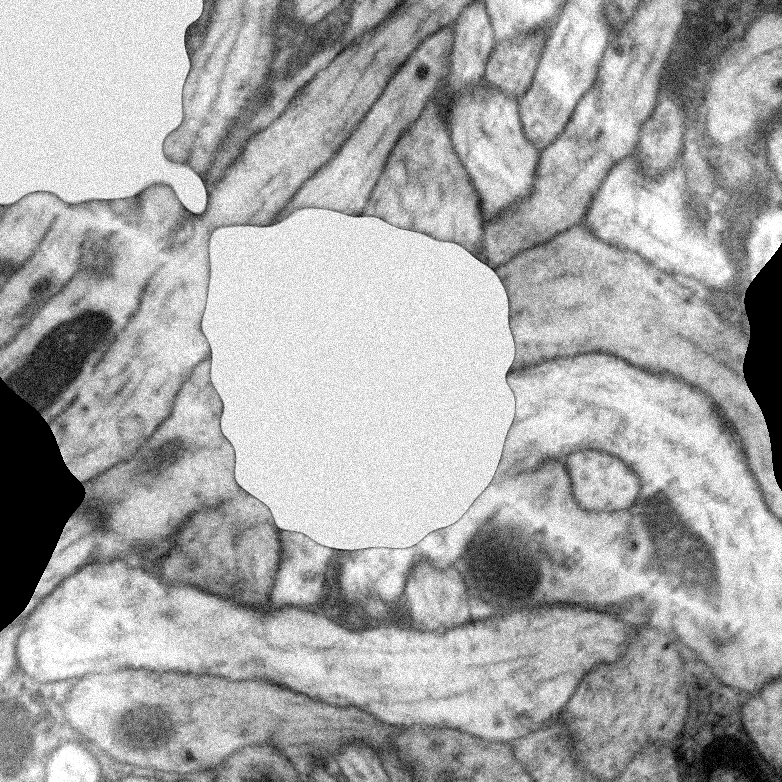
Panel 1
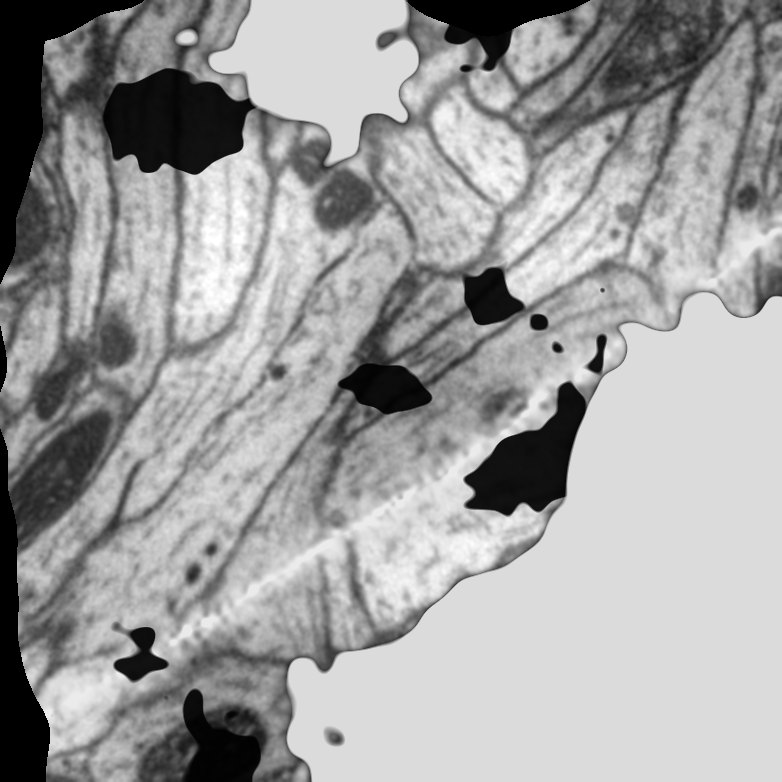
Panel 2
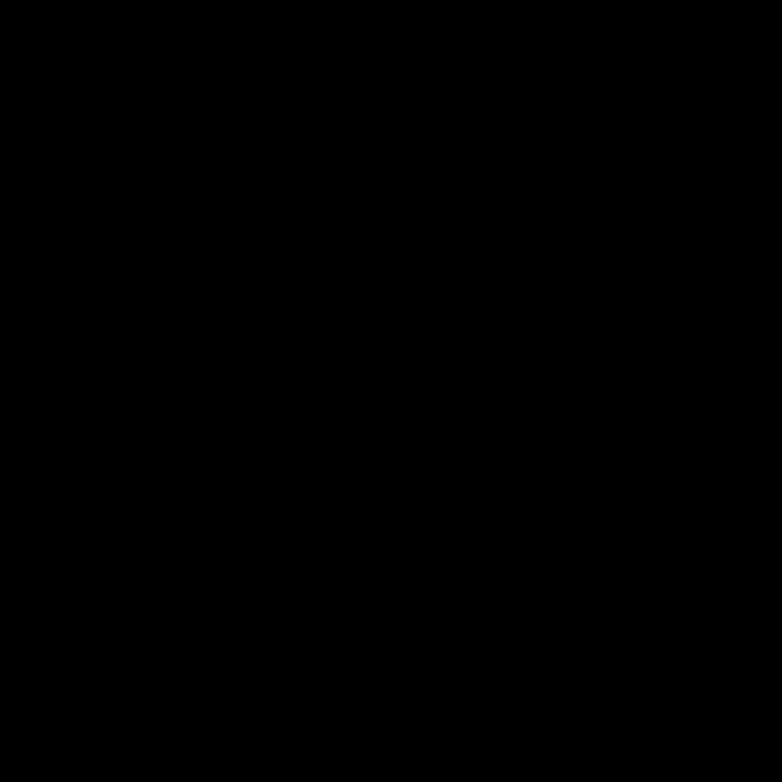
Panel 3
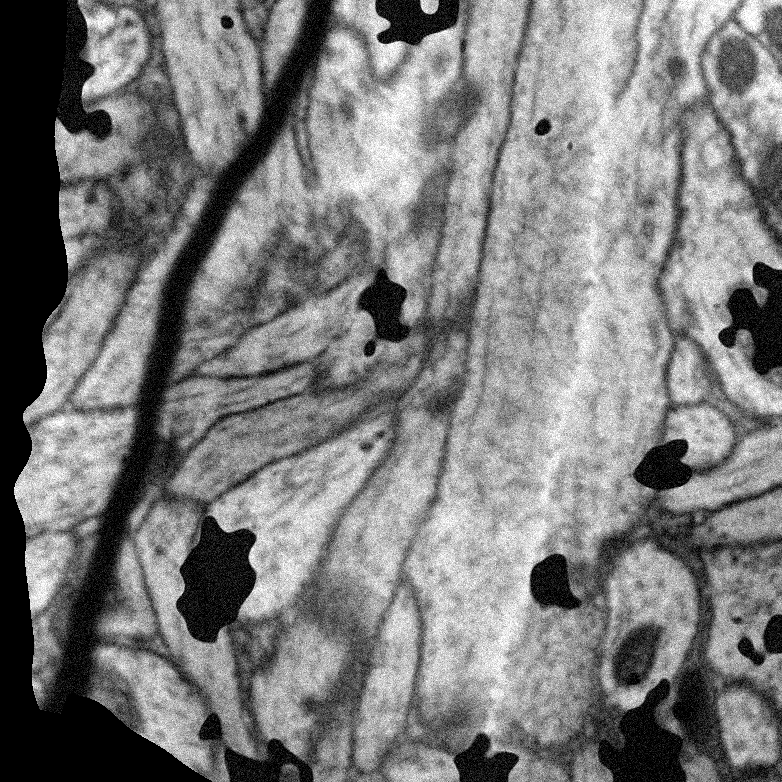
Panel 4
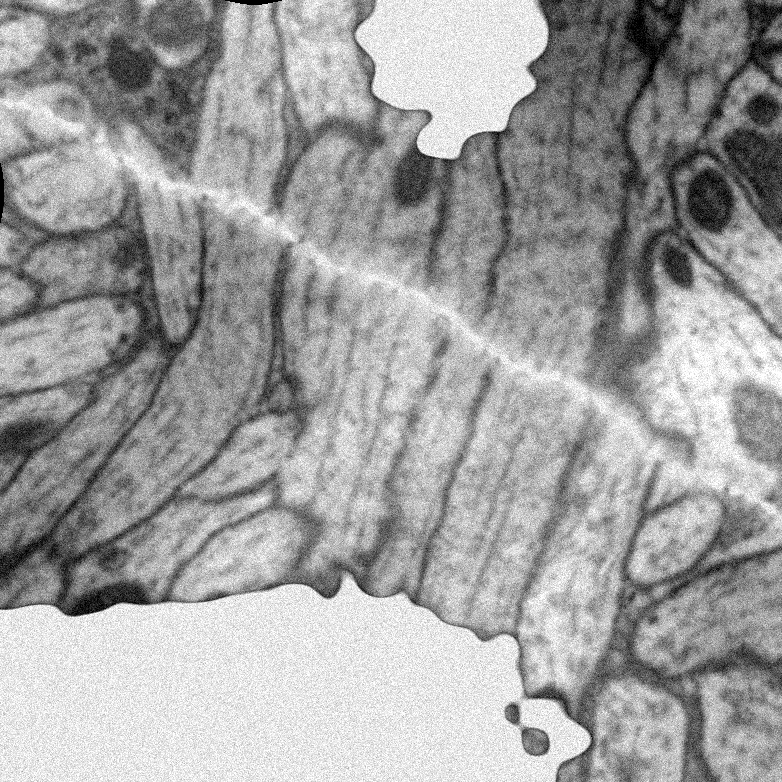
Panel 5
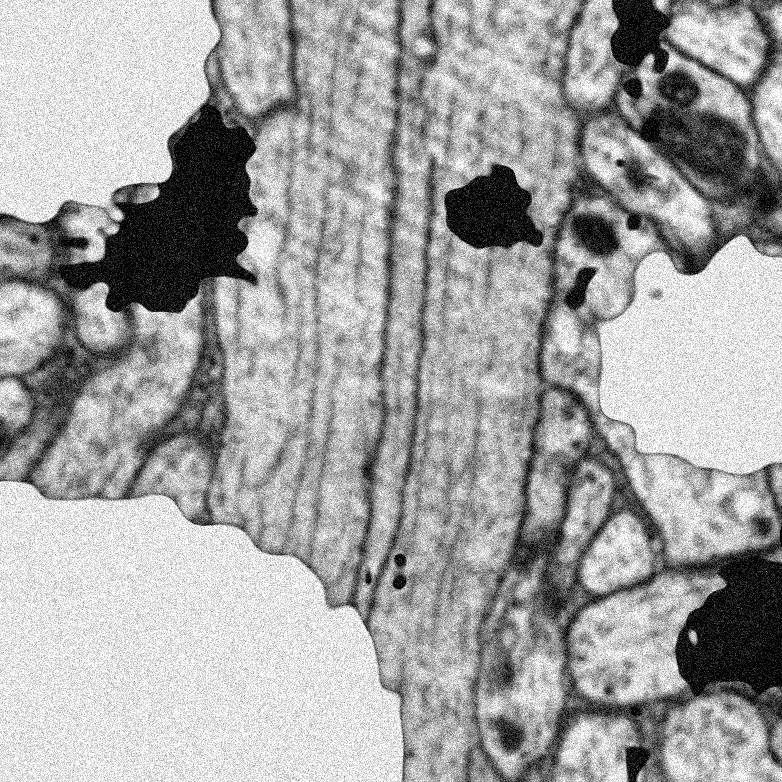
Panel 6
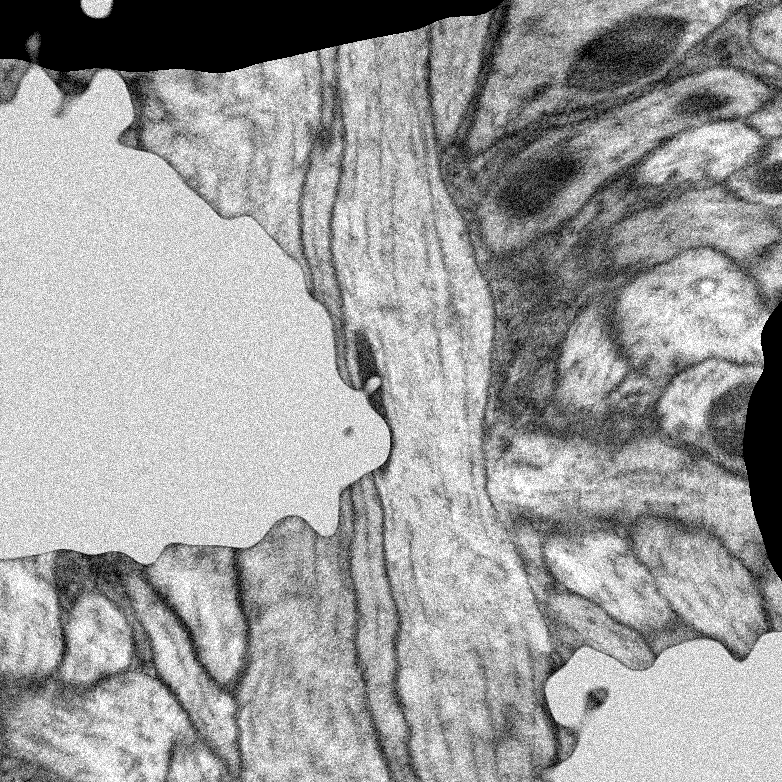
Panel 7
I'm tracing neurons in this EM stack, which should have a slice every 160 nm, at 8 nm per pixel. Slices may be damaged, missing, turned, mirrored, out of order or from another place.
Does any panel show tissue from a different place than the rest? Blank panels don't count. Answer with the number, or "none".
none

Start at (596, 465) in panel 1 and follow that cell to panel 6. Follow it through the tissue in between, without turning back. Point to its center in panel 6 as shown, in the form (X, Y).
(620, 557)

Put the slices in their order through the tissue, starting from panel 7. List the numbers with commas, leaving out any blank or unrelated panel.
7, 6, 5, 4, 2, 1

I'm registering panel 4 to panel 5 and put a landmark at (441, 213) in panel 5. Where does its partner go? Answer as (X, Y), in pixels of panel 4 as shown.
(464, 99)

